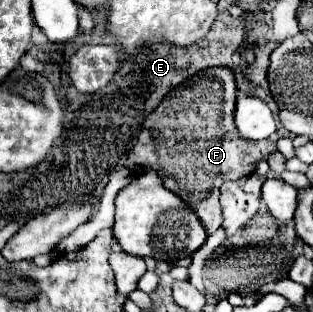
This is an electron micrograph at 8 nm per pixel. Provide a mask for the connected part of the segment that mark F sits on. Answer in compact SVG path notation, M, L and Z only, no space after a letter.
M207 68L187 78L167 92L161 104L145 118L137 144L131 148L125 166L137 176L143 170L157 170L165 188L173 190L187 202L209 234L223 224L219 206L219 186L225 180L239 180L255 172L257 162L277 150L277 134L267 140L241 138L233 124L233 110L237 100L237 84L231 68Z

